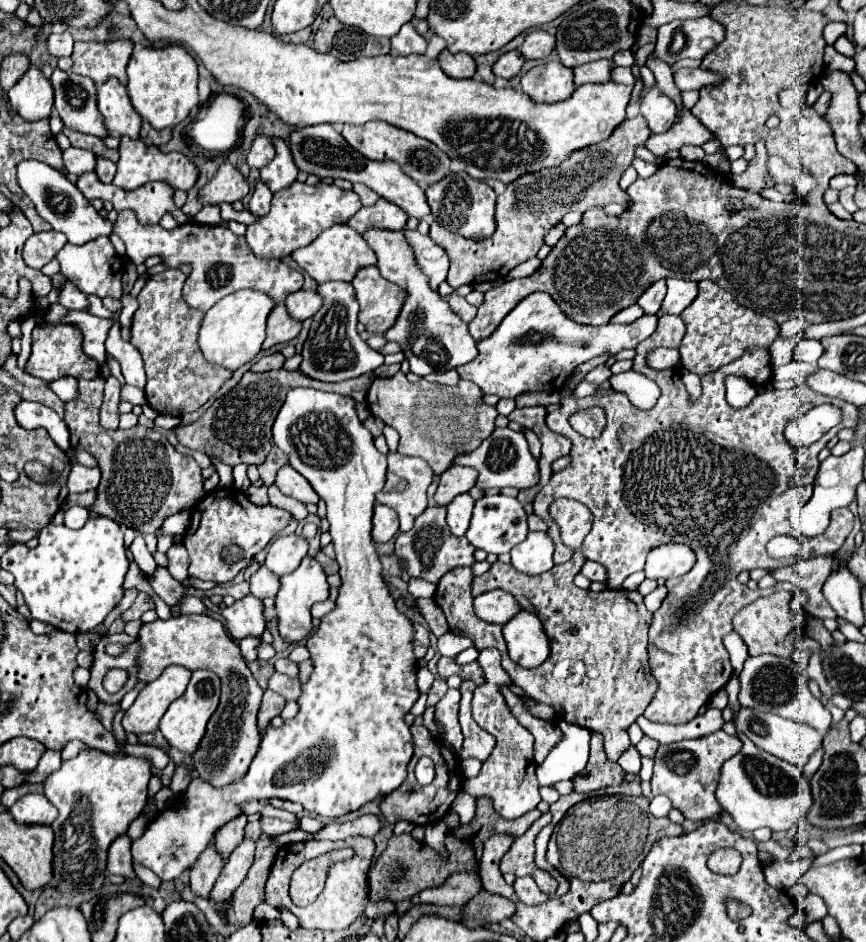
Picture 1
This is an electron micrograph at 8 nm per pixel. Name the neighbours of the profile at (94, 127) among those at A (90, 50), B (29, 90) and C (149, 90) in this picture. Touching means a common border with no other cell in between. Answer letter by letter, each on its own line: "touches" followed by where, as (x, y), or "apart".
A: touches (85, 76)
B: touches (53, 93)
C: apart

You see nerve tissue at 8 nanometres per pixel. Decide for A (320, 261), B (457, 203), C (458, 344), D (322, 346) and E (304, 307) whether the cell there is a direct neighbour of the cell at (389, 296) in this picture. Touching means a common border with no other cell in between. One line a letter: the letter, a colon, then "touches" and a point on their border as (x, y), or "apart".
A: touches (360, 268)
B: apart
C: touches (396, 285)
D: touches (357, 301)
E: apart

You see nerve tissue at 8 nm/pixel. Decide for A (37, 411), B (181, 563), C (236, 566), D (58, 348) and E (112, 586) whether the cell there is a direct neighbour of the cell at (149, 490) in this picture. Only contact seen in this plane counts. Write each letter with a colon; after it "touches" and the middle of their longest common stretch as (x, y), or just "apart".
A: touches (68, 431)
B: apart
C: touches (197, 501)
D: touches (87, 378)
E: touches (109, 519)

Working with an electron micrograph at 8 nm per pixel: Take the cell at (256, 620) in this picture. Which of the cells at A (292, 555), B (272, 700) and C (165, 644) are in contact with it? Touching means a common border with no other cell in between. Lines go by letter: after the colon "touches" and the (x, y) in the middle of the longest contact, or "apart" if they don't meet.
A: apart
B: apart
C: touches (229, 634)

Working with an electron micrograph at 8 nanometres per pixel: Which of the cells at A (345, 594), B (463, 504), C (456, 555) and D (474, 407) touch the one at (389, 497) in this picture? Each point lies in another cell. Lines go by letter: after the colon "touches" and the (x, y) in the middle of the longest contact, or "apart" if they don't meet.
A: touches (385, 478)
B: apart
C: touches (414, 521)
D: touches (422, 459)

